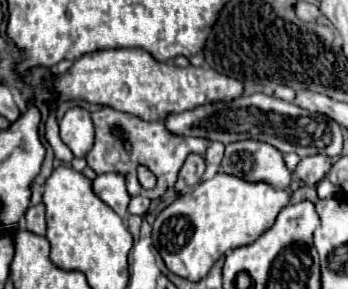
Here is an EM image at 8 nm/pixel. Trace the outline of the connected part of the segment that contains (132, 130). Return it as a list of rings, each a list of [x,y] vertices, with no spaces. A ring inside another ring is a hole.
[[[102,107],[92,113],[92,121],[96,127],[96,143],[86,155],[88,167],[94,169],[94,173],[122,173],[126,177],[126,189],[130,195],[144,195],[148,199],[158,199],[166,193],[166,189],[174,187],[178,171],[186,157],[190,153],[204,153],[206,151],[206,139],[178,139],[178,135],[170,135],[166,127],[162,127],[160,121],[148,123],[144,119],[138,119],[136,115],[116,111],[112,107]],[[124,143],[130,143],[130,151],[124,149]],[[114,151],[120,155],[120,159],[114,159]],[[144,165],[156,175],[156,187],[154,189],[144,189],[138,183],[136,169]]]

